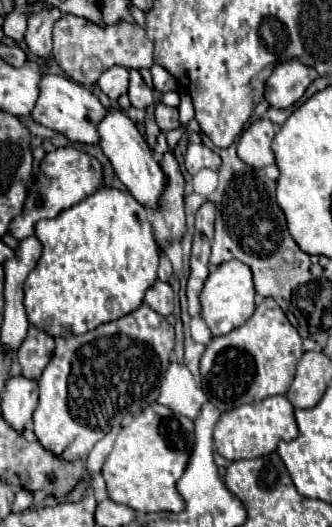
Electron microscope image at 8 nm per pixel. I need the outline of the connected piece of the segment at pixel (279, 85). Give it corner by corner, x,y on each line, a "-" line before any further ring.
298,60
280,62
266,80
266,100
274,108
290,108
302,98
310,84
308,68

